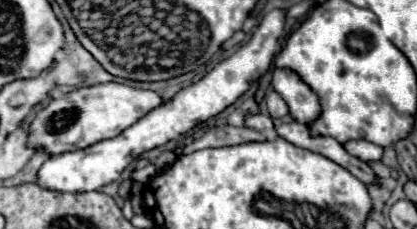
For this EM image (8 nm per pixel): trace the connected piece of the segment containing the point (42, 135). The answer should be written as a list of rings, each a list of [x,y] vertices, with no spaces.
[[[99,83],[91,87],[81,87],[53,99],[45,109],[39,111],[31,125],[29,145],[35,149],[45,149],[51,155],[61,155],[65,151],[85,149],[97,141],[117,137],[121,131],[131,127],[137,119],[145,117],[149,111],[163,103],[157,91],[135,89],[123,83]]]

